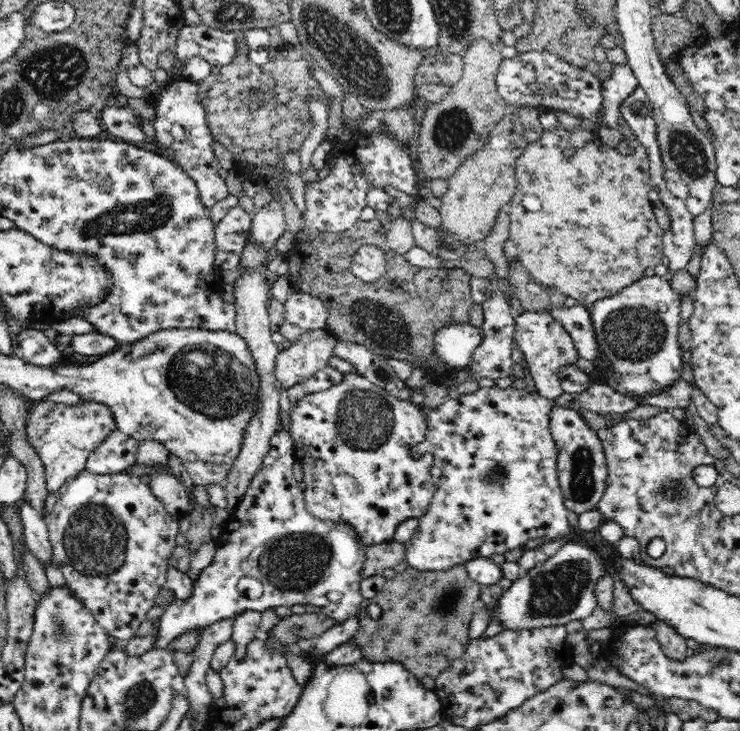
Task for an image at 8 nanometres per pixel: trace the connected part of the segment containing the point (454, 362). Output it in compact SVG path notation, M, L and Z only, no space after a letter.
M452 325L438 332L435 342L439 355L454 370L465 366L467 356L483 341L482 327Z

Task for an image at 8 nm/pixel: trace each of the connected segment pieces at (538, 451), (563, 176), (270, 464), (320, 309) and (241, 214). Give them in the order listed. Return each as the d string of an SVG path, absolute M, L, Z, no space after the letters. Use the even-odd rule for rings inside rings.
M598 379L592 381L591 387L583 393L568 394L562 392L558 394L556 398L544 398L544 395L538 391L530 392L527 389L518 389L514 387L502 387L502 386L490 386L480 387L473 393L461 394L454 396L448 396L445 402L440 403L438 406L427 406L426 404L415 404L412 403L416 409L420 410L424 414L424 442L416 444L412 448L412 456L420 456L424 452L428 452L433 456L433 466L438 467L442 472L441 478L438 478L435 483L435 490L433 491L433 498L428 508L428 511L424 513L418 520L417 528L413 531L413 536L410 538L404 546L404 559L408 562L408 566L416 569L417 571L445 571L451 569L460 563L467 563L468 561L477 558L491 559L499 554L510 552L514 548L522 547L526 545L528 540L534 540L541 537L557 538L565 537L569 535L569 523L566 518L568 511L565 510L562 492L559 486L558 479L558 462L559 452L556 448L555 440L551 435L549 420L551 417L551 410L556 407L568 407L569 409L575 410L576 408L585 408L586 410L593 410L598 413L609 412L609 413L624 413L628 412L636 406L638 406L638 400L632 398L626 394L622 394L617 390L614 390L606 382L601 382Z
M581 122L581 126L576 129L566 129L561 125L556 126L554 130L542 130L542 135L538 140L529 142L526 148L518 155L514 176L516 186L512 192L510 204L510 240L517 246L521 266L528 272L529 276L537 285L542 285L547 290L556 290L564 293L570 298L576 300L576 304L590 308L595 302L603 301L607 298L619 295L627 286L634 284L637 280L644 277L647 268L656 267L662 264L663 256L663 236L665 230L660 226L656 218L654 209L655 205L650 201L648 192L653 189L649 172L648 156L646 148L642 144L635 144L634 153L622 155L616 149L605 143L602 143L600 137L597 136L595 128L590 123ZM528 196L536 196L540 208L536 212L528 210L524 204L524 198Z
M278 430L271 438L271 449L264 460L262 470L252 481L252 486L248 488L240 506L233 510L220 526L223 533L216 540L217 549L213 561L193 581L192 600L186 606L172 605L161 616L158 649L164 649L172 638L182 634L182 630L194 626L206 628L219 620L234 620L250 611L264 613L268 610L274 611L279 606L314 605L320 607L323 614L335 618L338 622L359 613L364 599L358 587L361 581L358 570L364 560L365 546L358 542L356 534L347 526L322 522L308 512L304 492L292 472L293 464L297 462L295 442L291 435L285 430ZM244 576L260 580L264 590L260 598L250 600L238 590L238 582Z
M295 290L283 303L284 322L304 331L327 328L327 310L318 297Z
M238 205L230 208L215 226L216 249L243 252L250 232L251 215Z

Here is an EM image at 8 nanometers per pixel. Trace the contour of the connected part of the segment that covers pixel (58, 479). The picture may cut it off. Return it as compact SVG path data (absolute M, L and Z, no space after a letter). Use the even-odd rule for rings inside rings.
M78 398L66 405L40 400L27 418L27 431L31 445L44 463L48 491L58 491L68 480L78 477L85 470L90 453L116 430L111 407L99 399Z

